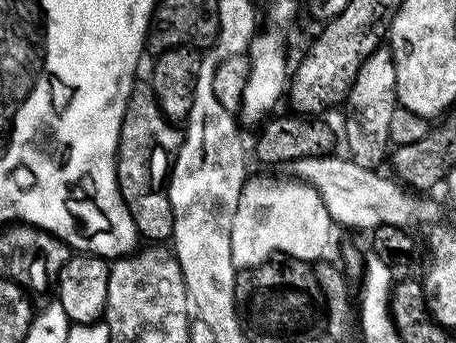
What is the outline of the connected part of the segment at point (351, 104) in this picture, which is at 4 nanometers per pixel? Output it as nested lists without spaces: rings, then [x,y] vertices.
[[[378,48],[371,56],[367,56],[363,68],[359,68],[359,76],[355,76],[355,84],[351,84],[349,97],[343,103],[345,142],[349,145],[347,154],[350,159],[361,166],[380,167],[385,149],[387,154],[391,146],[391,115],[395,113],[398,105],[393,54],[388,48]]]

